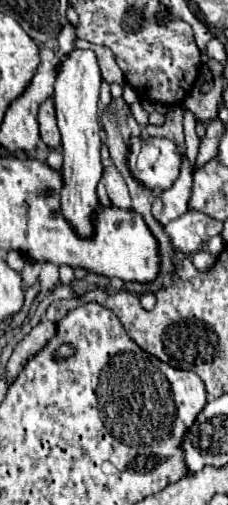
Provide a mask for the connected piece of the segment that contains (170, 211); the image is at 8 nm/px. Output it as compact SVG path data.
M184 156L178 180L172 184L172 188L158 192L152 206L152 214L158 218L160 224L168 224L170 220L186 214L190 192L192 192L192 170Z

